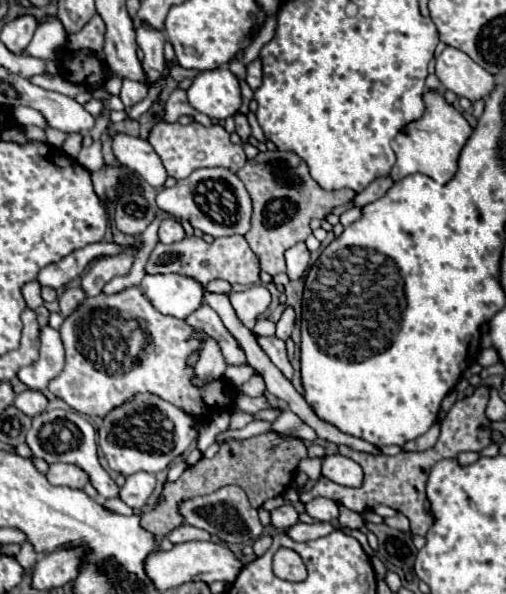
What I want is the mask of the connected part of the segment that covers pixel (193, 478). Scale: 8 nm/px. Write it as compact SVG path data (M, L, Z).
M267 431L243 441L231 441L219 445L219 451L213 459L201 457L195 465L185 469L185 473L179 477L177 483L165 483L165 489L161 493L163 501L155 511L141 515L141 525L157 537L167 537L173 529L183 525L183 517L177 513L177 505L181 501L213 493L227 485L239 485L247 493L251 505L261 507L263 501L283 495L283 491L293 483L297 475L299 461L305 457L307 457L307 447L303 445L303 441L295 437L279 437L277 431Z

